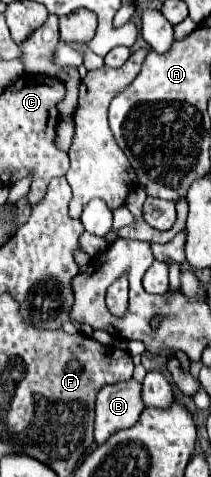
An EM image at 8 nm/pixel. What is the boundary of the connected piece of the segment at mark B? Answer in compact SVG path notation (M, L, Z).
M132 378L128 382L104 386L98 392L94 424L94 436L98 446L102 446L102 442L110 438L110 434L116 434L118 430L130 428L134 426L134 422L138 422L144 410L140 390L142 386Z

